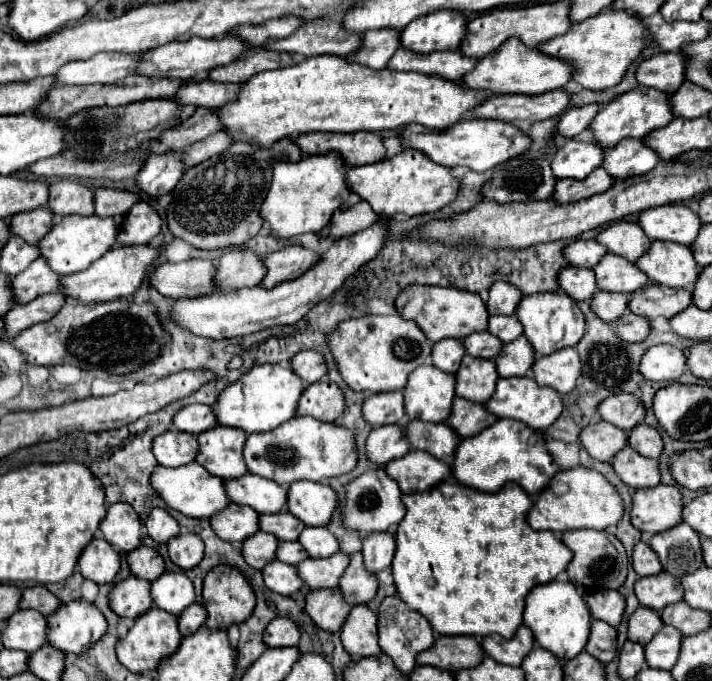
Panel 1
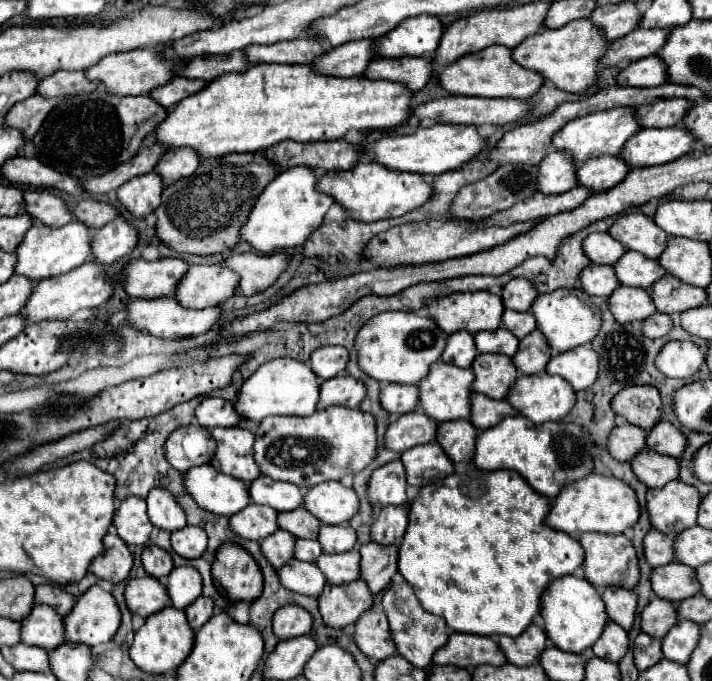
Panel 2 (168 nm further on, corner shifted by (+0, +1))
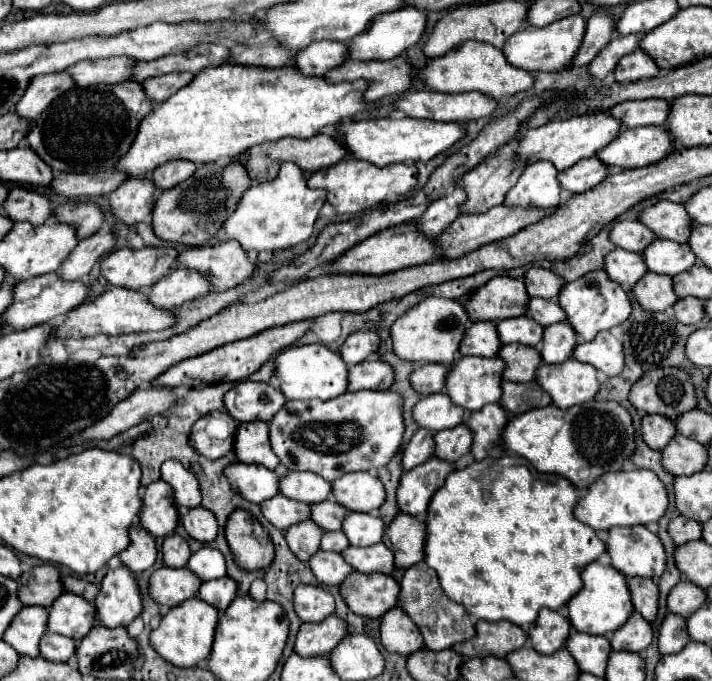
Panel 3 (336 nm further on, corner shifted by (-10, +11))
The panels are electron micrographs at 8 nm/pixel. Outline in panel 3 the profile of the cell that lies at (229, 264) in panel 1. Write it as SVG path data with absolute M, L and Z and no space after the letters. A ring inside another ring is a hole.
M176 268L172 270L172 276L164 276L158 284L152 286L150 300L158 308L182 308L196 298L206 296L212 290L212 284L208 284L208 278L200 272L188 272L188 268Z

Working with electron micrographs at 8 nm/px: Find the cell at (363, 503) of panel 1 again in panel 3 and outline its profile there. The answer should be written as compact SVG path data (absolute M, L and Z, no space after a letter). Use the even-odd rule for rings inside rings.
M418 428L418 432L412 436L412 440L406 444L404 452L402 452L402 468L404 470L412 470L420 464L424 464L430 456L432 456L432 432Z

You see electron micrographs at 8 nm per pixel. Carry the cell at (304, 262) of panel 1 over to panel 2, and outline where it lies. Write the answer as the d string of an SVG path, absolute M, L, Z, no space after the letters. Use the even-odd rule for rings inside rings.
M232 252L222 260L222 266L230 268L240 276L236 290L244 296L252 296L274 284L280 272L286 270L288 258L284 254L264 256L256 252L246 252L246 254Z

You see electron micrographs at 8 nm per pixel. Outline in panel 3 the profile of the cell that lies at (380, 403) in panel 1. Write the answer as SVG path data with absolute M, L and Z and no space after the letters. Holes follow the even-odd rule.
M422 364L420 368L416 368L410 374L410 386L422 394L436 394L440 390L444 390L444 378L446 378L448 368L442 364Z

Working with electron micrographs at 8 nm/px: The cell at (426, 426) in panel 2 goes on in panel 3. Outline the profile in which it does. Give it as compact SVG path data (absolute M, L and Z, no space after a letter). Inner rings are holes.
M444 392L424 396L412 410L412 418L418 426L428 428L430 432L456 428L464 422L464 410L454 406Z

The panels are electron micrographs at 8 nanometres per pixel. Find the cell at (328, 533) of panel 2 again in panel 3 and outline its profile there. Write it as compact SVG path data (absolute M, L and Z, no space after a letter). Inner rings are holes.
M350 512L342 524L342 532L352 546L372 546L382 540L384 530L386 526L378 516L360 512Z

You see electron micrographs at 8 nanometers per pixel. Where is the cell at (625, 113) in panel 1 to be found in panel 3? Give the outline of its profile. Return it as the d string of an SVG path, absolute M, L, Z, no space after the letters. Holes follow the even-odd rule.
M596 112L596 114L588 114L588 116L582 114L582 116L552 120L546 126L524 132L524 136L520 140L518 156L526 158L530 162L550 160L558 170L566 170L572 164L576 164L578 160L596 156L596 152L602 150L604 146L608 146L618 136L620 130L622 130L620 120L616 120L610 112Z

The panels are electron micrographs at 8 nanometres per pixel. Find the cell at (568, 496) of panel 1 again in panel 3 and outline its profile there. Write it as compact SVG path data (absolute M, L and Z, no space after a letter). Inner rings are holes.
M652 470L606 472L598 476L586 494L578 500L574 516L594 530L610 530L614 526L636 526L656 522L668 508L668 492Z

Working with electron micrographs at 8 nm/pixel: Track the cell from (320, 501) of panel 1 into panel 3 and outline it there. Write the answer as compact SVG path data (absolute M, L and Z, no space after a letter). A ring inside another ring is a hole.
M348 472L332 482L332 498L350 512L374 512L384 496L384 486L372 472Z

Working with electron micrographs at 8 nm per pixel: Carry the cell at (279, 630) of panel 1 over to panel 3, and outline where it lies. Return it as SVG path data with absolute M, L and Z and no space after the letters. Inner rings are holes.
M298 586L294 592L294 610L300 622L322 622L334 614L334 596L316 586Z

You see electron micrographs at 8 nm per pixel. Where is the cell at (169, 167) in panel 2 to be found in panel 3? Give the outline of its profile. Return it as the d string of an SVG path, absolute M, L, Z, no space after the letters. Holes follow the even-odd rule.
M168 160L168 164L162 164L160 168L156 168L152 172L152 180L156 184L156 188L168 190L174 188L176 184L184 182L186 178L190 178L196 170L196 164L188 162L188 160Z

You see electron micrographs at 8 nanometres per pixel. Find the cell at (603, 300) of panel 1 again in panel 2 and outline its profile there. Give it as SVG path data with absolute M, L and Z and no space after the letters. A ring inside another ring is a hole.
M618 286L614 294L608 298L610 310L618 322L634 322L646 320L656 312L652 296L644 288L630 288Z

